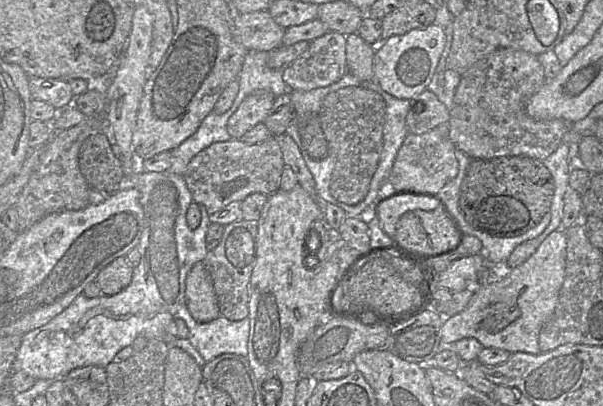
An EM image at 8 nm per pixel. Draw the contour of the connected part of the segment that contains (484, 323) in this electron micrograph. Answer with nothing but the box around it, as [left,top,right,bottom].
[440,229,567,354]

